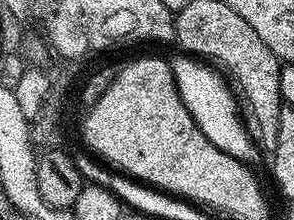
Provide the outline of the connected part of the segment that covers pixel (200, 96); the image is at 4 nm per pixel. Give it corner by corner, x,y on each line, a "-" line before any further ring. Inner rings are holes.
178,54
178,57
172,60
172,67
180,98
184,106
188,106
196,126
200,126
202,133
217,148
224,150
224,154
242,161
247,166
253,165
253,160
260,155
260,152
240,115
240,104
231,85
209,63
198,58
191,58
186,54
-
238,112
240,117
238,117

